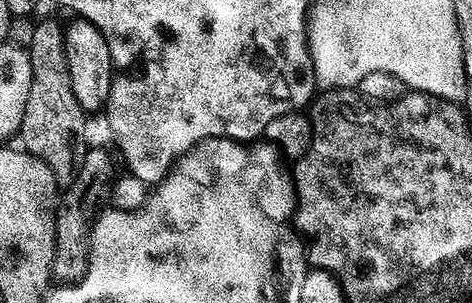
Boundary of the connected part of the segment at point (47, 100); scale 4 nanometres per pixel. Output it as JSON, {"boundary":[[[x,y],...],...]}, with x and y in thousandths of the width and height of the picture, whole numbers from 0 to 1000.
{"boundary":[[[110,66],[83,69],[55,168],[68,221],[68,267],[38,462],[44,462],[53,502],[78,515],[104,551],[121,611],[140,614],[161,581],[182,373],[165,323],[157,323],[157,297],[148,284],[144,221],[136,201],[136,102],[129,83],[119,83]]]}

